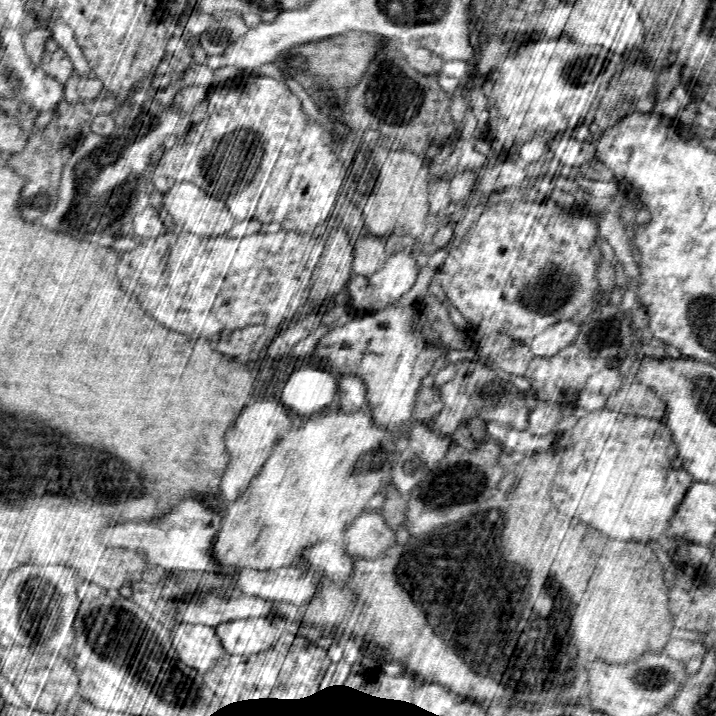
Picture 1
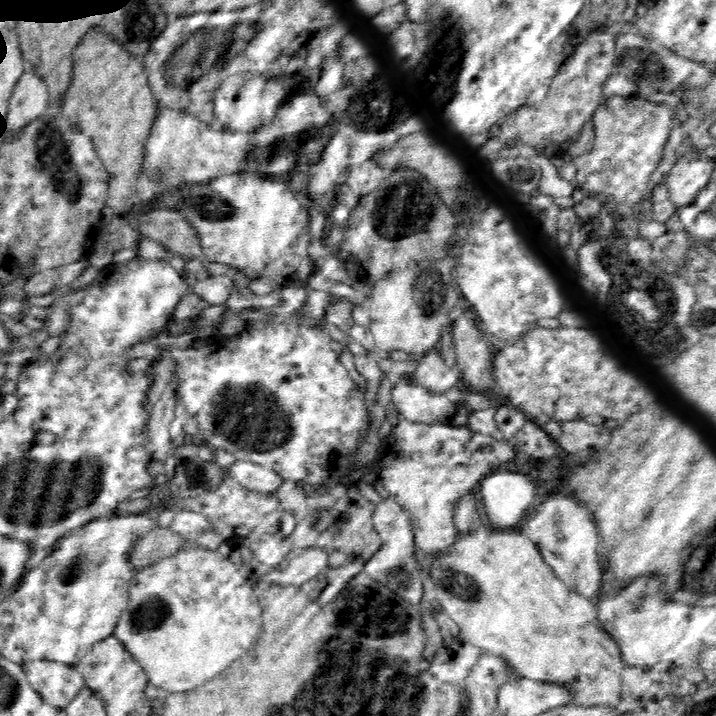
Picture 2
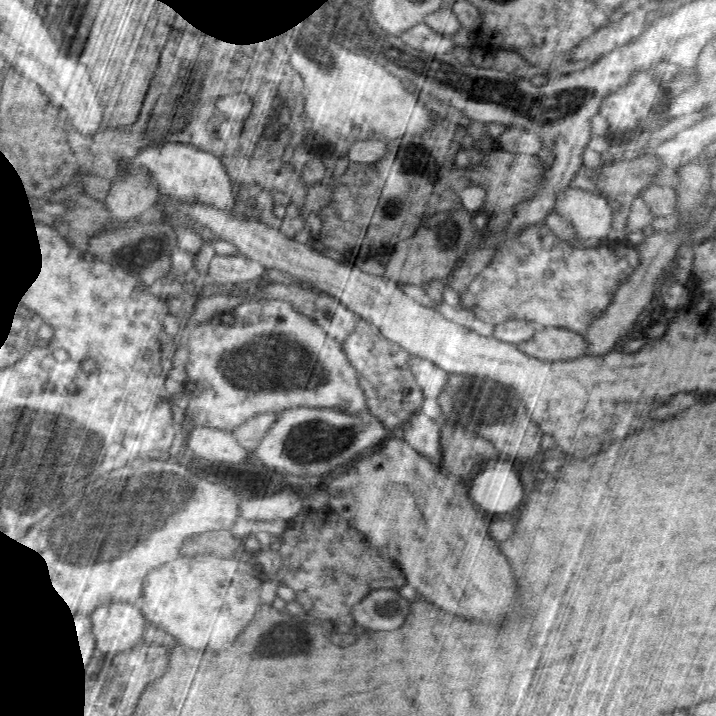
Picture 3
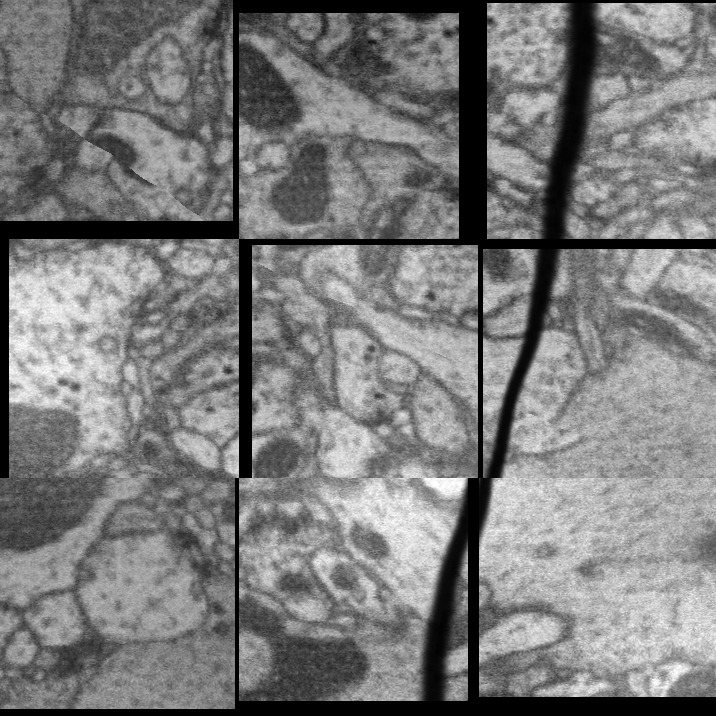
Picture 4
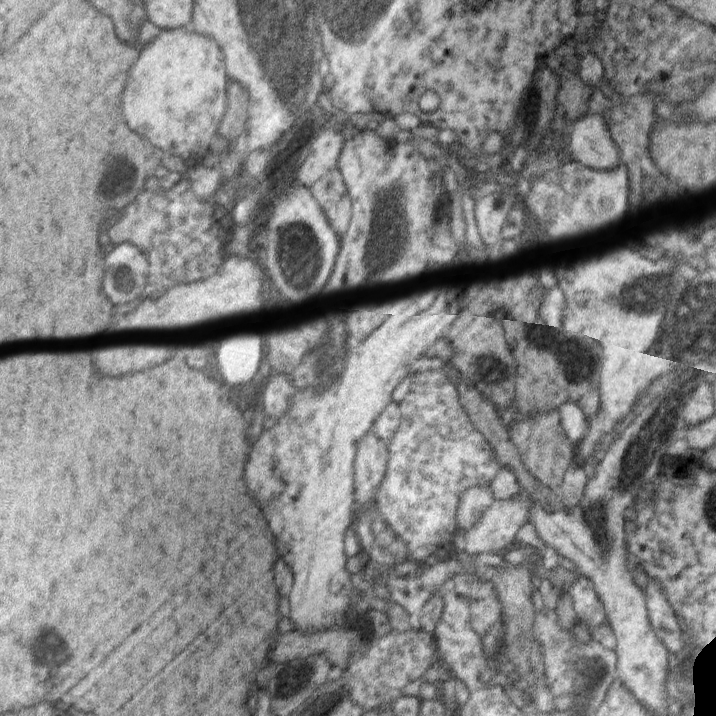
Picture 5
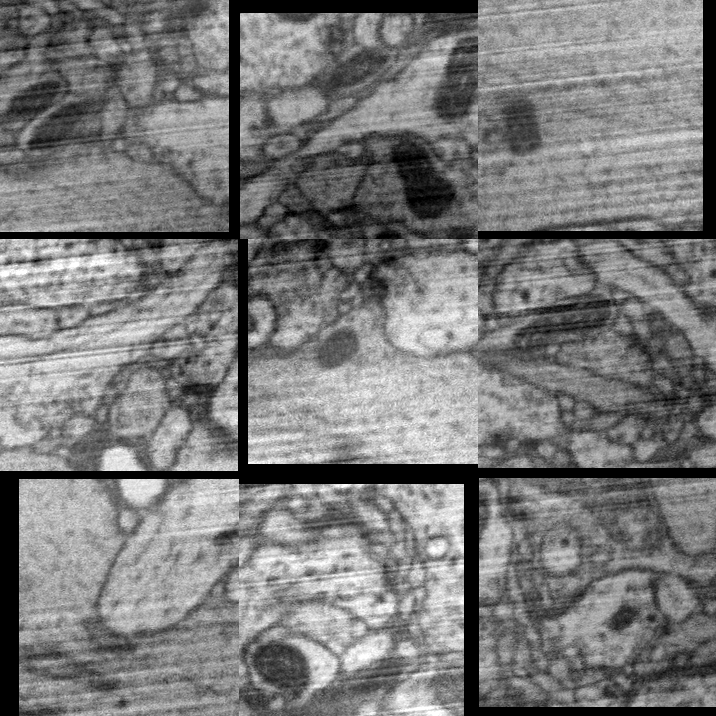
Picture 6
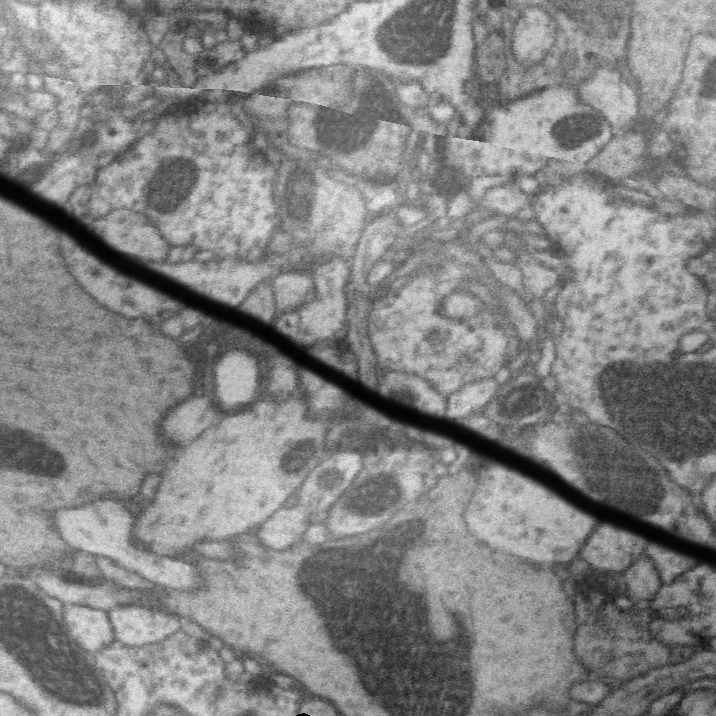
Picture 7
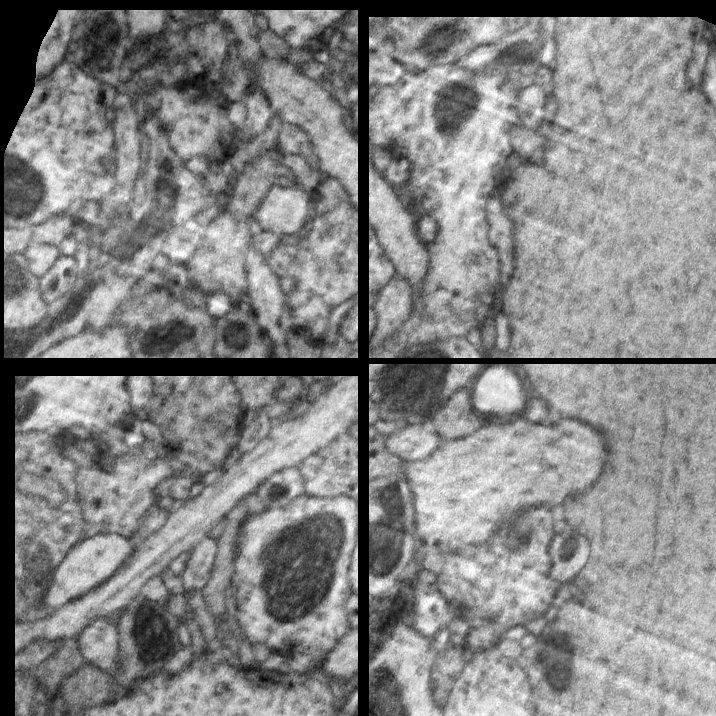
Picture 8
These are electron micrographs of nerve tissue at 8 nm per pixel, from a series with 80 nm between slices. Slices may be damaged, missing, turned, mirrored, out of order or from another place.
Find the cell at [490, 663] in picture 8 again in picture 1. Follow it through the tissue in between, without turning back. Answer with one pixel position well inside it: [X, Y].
[618, 473]

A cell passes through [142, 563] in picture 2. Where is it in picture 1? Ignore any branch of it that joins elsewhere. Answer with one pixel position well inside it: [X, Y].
[636, 399]

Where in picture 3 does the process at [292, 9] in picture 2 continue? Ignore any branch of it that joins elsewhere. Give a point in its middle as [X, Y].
[197, 69]

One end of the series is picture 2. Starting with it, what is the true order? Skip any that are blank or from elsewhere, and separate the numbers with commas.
2, 1, 7, 4, 6, 5, 3, 8

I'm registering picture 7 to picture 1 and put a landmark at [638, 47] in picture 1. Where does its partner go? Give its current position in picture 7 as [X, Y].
[627, 115]

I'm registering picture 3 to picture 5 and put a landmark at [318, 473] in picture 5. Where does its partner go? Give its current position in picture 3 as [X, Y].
[582, 387]

